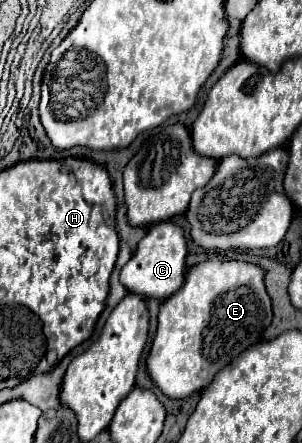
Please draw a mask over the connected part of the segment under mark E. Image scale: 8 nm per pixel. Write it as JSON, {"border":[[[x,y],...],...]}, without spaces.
{"border":[[[203,261],[187,271],[185,285],[165,299],[159,309],[157,333],[147,355],[147,373],[167,397],[185,399],[205,389],[227,361],[233,361],[241,351],[261,341],[263,331],[271,323],[271,299],[265,291],[263,277],[265,271],[259,265],[245,261]]]}

